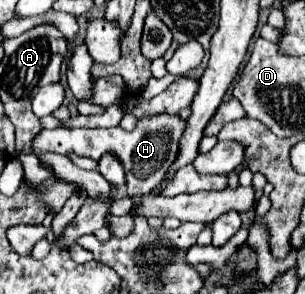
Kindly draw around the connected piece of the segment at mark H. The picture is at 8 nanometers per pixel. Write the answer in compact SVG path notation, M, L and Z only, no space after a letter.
M159 113L153 117L143 117L137 121L137 127L133 131L123 131L121 127L111 129L43 129L33 139L33 153L39 157L43 153L75 153L79 157L91 157L95 161L101 159L105 153L113 153L127 175L127 193L131 199L149 195L157 185L163 183L169 167L173 165L173 159L177 159L177 149L181 141L181 133L185 131L185 119L179 115Z

